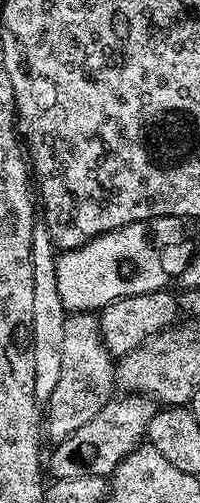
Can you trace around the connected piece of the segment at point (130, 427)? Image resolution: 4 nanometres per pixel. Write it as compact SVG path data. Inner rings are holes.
M123 394L111 398L102 406L102 411L88 425L80 425L76 433L61 440L54 452L48 455L48 471L54 479L71 479L72 477L88 477L101 475L109 477L114 470L146 439L146 430L156 412L155 400L149 395Z

